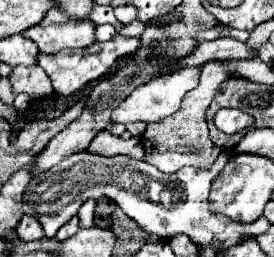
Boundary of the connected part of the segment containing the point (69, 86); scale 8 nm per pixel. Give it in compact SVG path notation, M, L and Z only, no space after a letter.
M114 35L110 41L104 43L92 43L90 47L84 49L66 49L66 51L58 51L54 55L38 55L38 65L46 71L46 75L52 79L52 87L56 93L60 95L70 95L74 91L78 91L80 87L84 87L88 81L94 81L98 77L102 77L104 73L108 73L108 69L124 55L130 55L134 51L140 49L140 37L124 37L124 35Z

